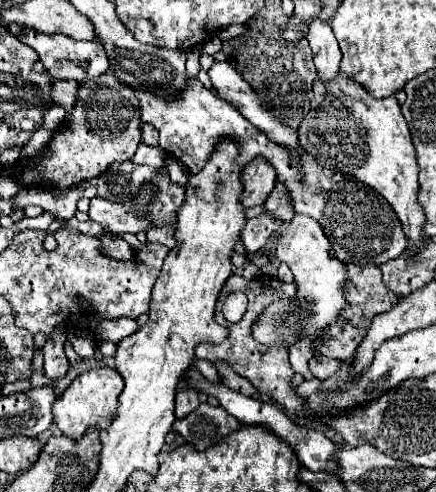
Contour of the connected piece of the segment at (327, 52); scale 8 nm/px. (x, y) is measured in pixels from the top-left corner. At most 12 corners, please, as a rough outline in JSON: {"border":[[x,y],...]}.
{"border":[[309,23],[307,41],[319,79],[339,71],[341,51],[329,23]]}

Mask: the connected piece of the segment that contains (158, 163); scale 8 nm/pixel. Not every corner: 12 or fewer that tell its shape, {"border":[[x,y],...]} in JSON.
{"border":[[141,141],[131,161],[163,167],[165,151]]}

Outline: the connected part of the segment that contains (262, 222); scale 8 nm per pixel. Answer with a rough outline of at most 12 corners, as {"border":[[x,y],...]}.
{"border":[[271,213],[247,219],[241,231],[247,253],[261,251],[283,221]]}

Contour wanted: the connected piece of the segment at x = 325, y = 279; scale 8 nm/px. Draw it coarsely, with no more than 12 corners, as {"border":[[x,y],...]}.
{"border":[[309,215],[281,231],[275,257],[295,299],[253,323],[263,345],[311,345],[335,325],[347,265]]}

